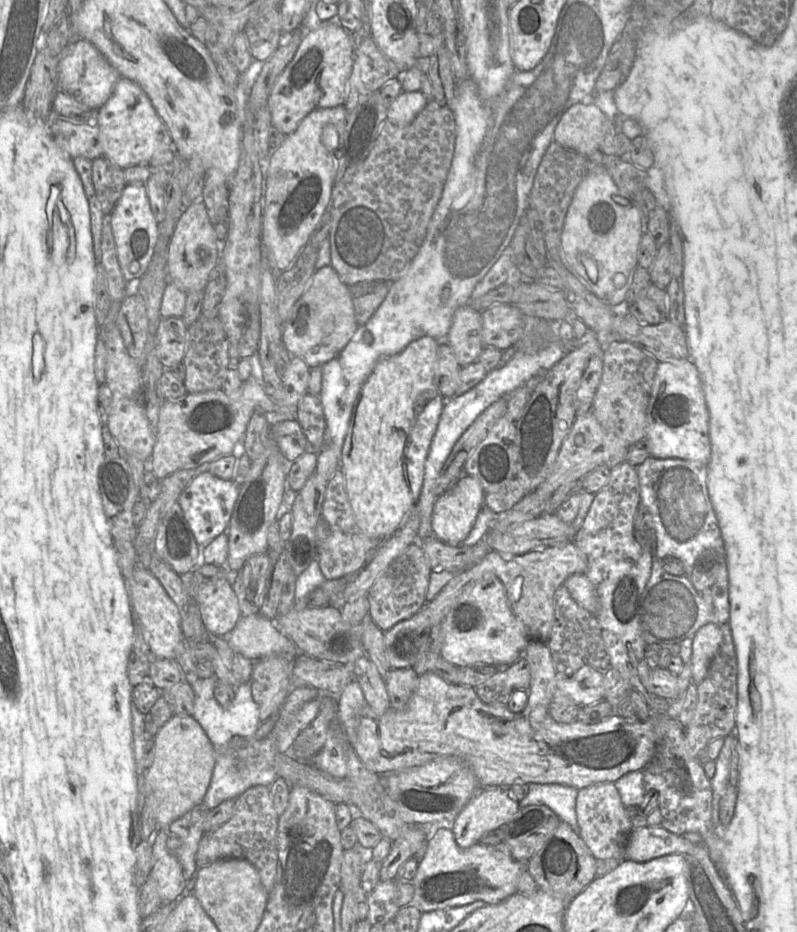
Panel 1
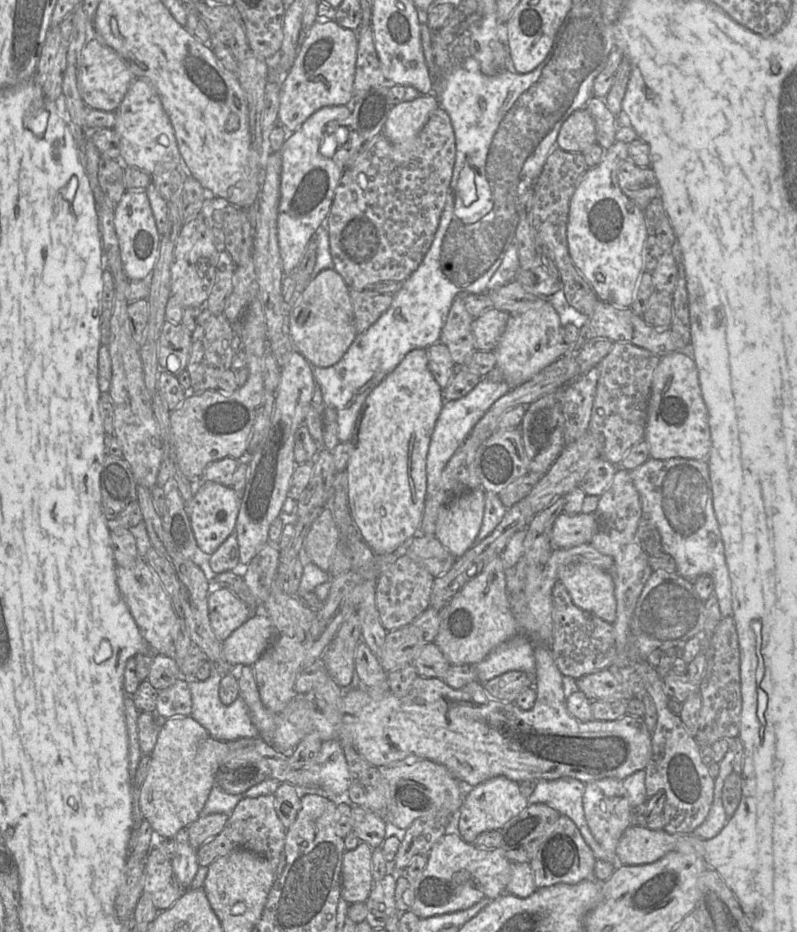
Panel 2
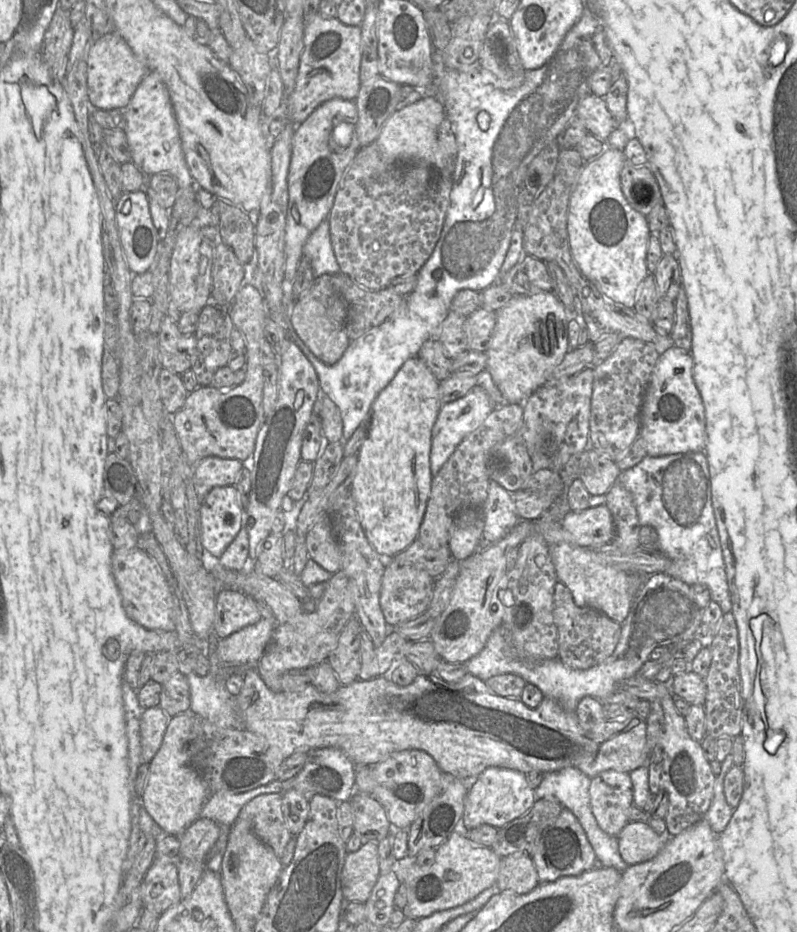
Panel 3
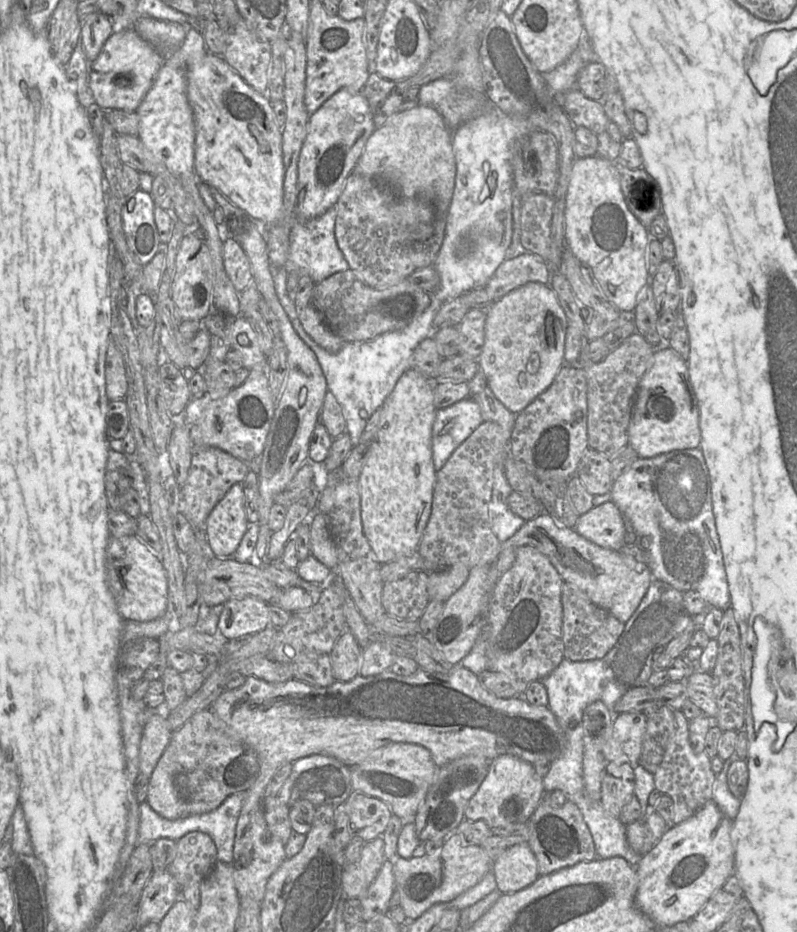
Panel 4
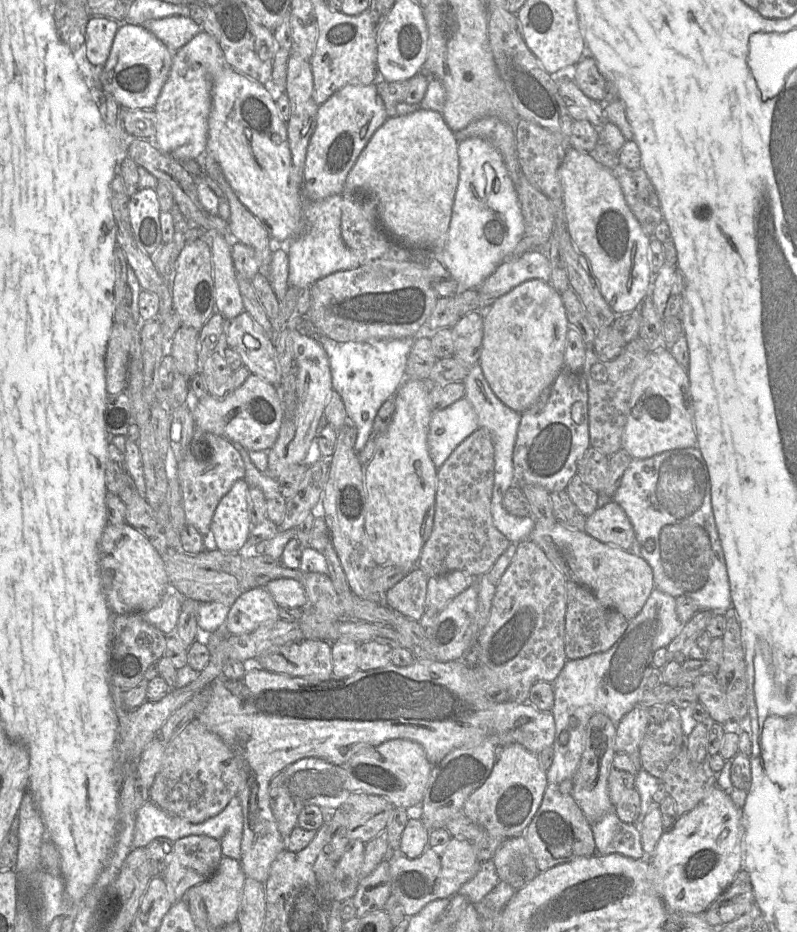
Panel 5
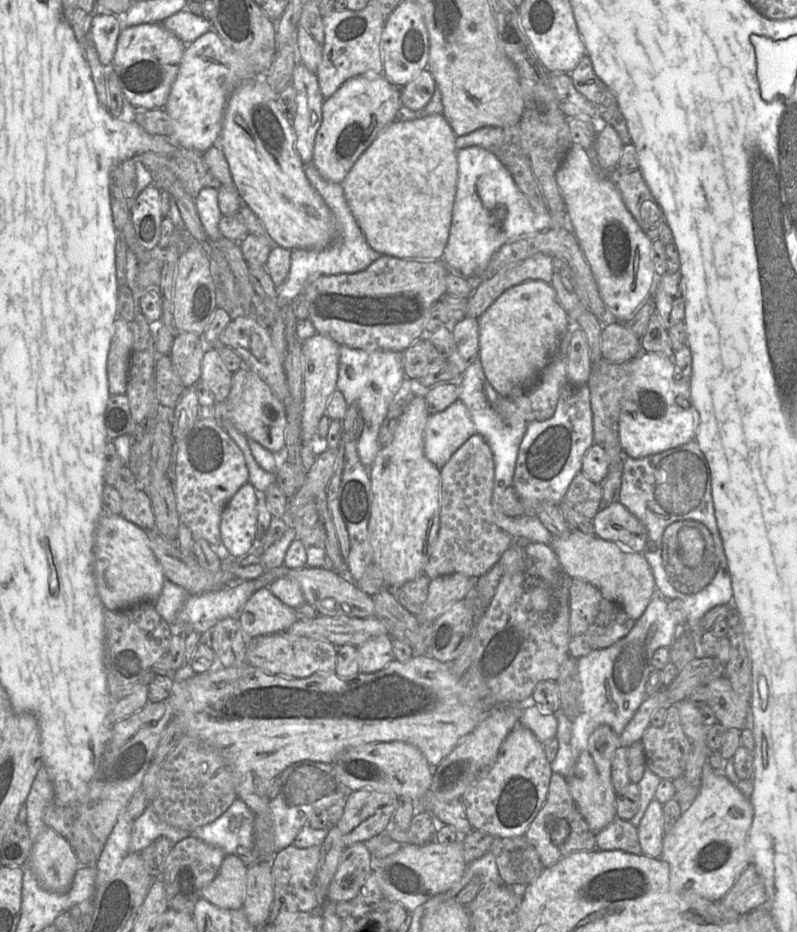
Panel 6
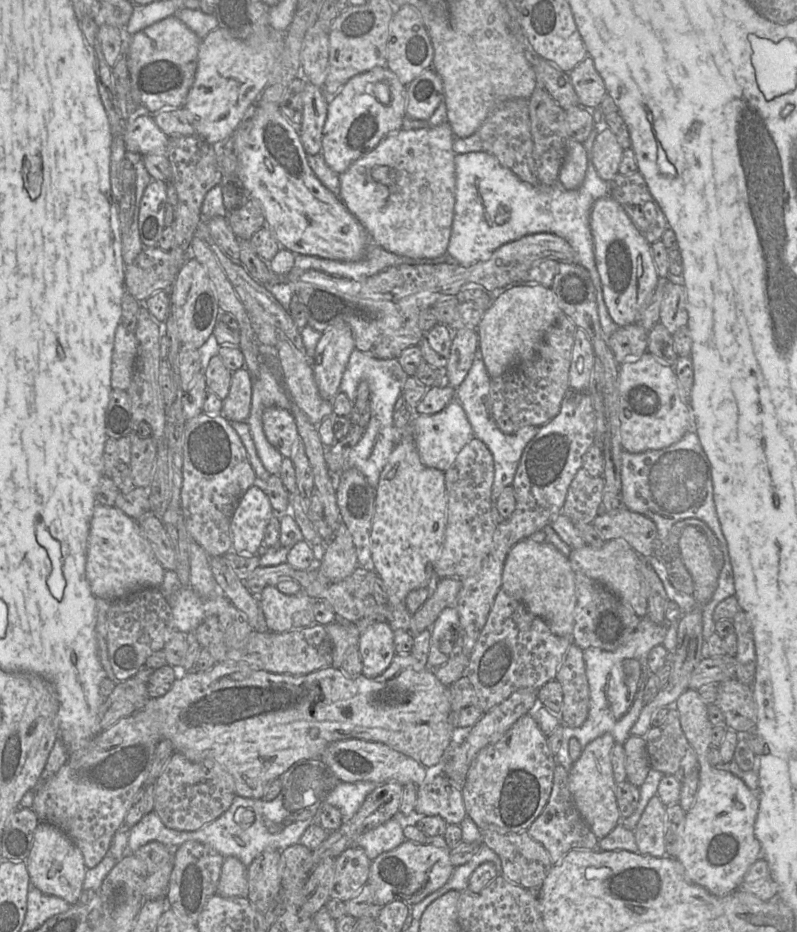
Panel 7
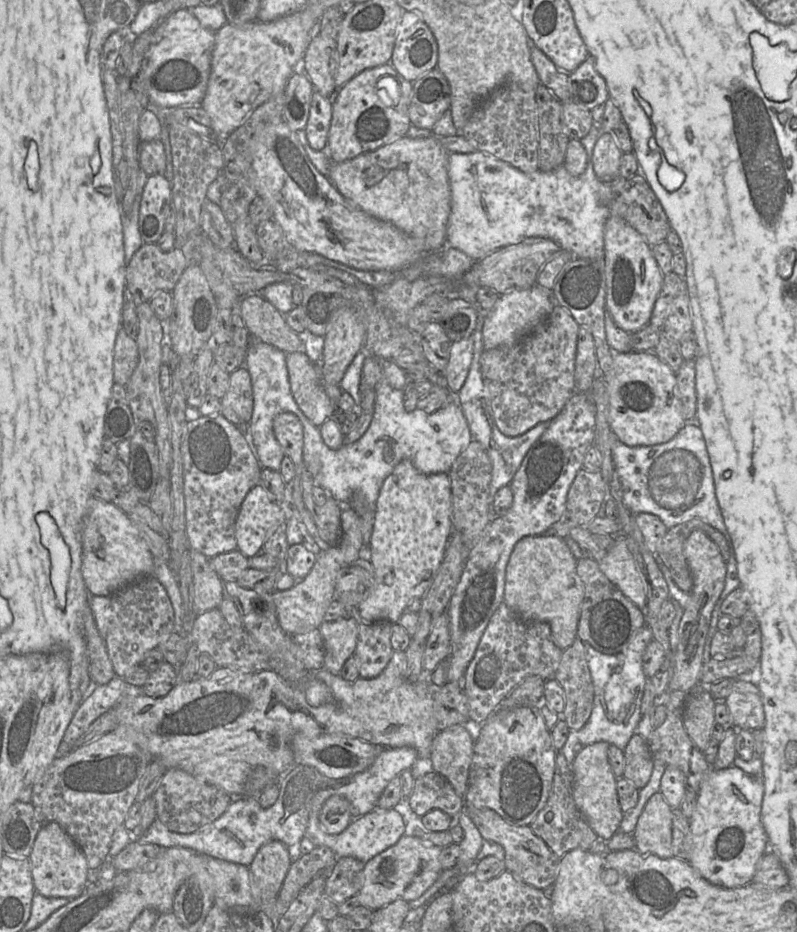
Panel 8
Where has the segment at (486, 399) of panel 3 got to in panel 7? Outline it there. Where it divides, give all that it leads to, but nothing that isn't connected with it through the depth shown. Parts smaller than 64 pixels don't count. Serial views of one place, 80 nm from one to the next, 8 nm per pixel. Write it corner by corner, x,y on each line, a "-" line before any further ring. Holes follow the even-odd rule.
454,399
435,414
416,414
409,423
415,444
424,465
445,472
455,461
462,448
474,437
471,424
461,404

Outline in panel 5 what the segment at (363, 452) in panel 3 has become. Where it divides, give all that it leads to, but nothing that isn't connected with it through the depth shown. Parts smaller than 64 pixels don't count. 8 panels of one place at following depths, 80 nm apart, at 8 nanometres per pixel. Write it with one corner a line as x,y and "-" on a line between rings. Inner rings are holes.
406,378
395,394
396,410
371,461
364,467
366,514
364,528
369,549
378,566
398,565
405,570
417,566
423,545
429,538
435,512
437,470
431,459
427,436
432,416
430,383
426,380

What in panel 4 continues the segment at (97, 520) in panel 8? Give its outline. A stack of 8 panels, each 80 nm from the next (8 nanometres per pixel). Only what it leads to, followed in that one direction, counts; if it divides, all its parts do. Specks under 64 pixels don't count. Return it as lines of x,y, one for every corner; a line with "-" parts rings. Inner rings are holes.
135,534
109,538
105,552
105,578
124,620
147,622
167,611
168,579
162,561

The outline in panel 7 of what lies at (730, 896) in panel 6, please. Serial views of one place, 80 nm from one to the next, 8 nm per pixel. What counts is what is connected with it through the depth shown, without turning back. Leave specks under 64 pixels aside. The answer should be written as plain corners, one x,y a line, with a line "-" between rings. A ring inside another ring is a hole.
763,857
749,867
737,890
750,893
762,901
770,901
777,897
777,884

